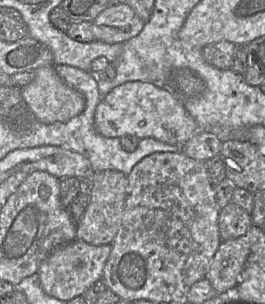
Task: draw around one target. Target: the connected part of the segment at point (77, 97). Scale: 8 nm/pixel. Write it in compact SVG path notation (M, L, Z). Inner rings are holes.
M52 65L37 68L34 71L33 80L21 88L21 95L31 116L44 124L67 122L81 114L85 109L84 96L67 85Z

